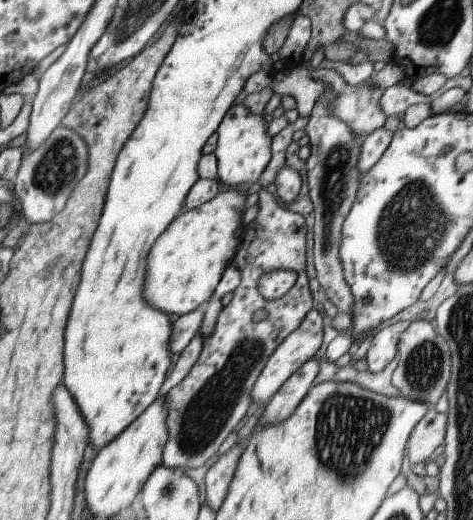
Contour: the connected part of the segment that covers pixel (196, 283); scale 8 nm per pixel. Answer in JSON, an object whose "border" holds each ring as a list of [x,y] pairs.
{"border":[[[221,186],[220,192],[213,199],[196,209],[180,213],[160,233],[160,236],[156,237],[145,258],[145,273],[141,288],[141,297],[148,306],[168,316],[182,316],[205,305],[235,253],[238,238],[234,238],[234,231],[241,227],[245,198],[245,195],[239,195],[235,190]]]}

